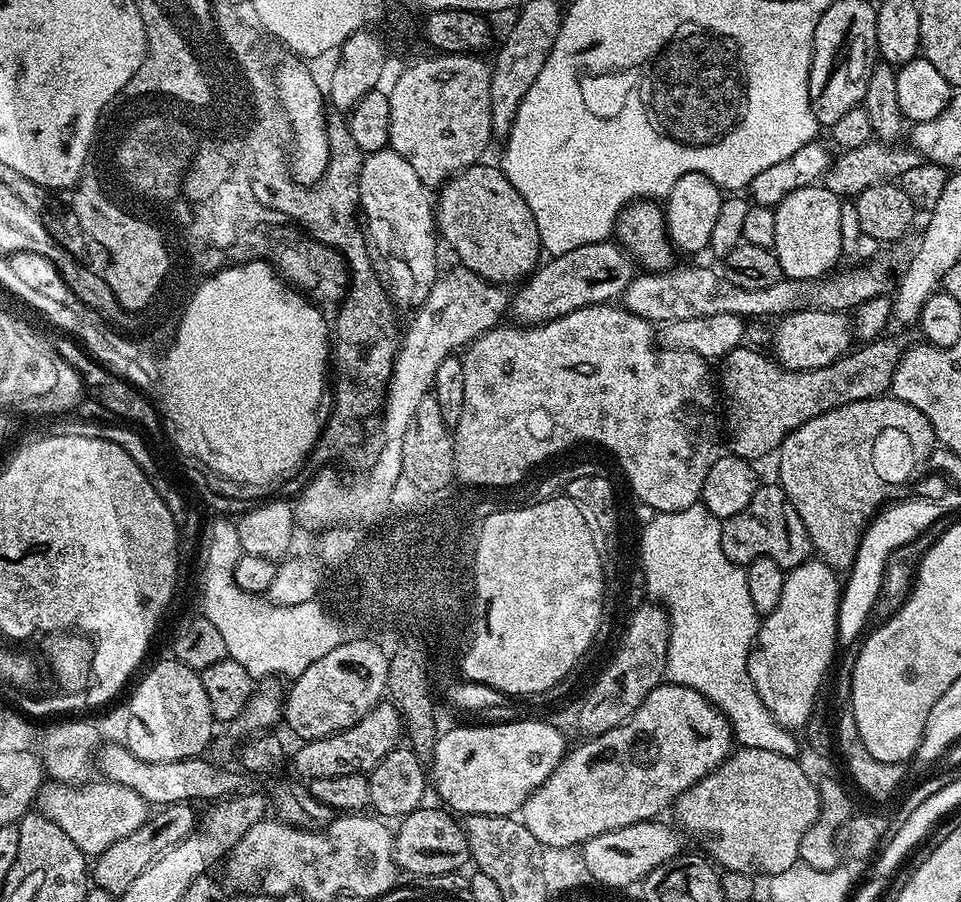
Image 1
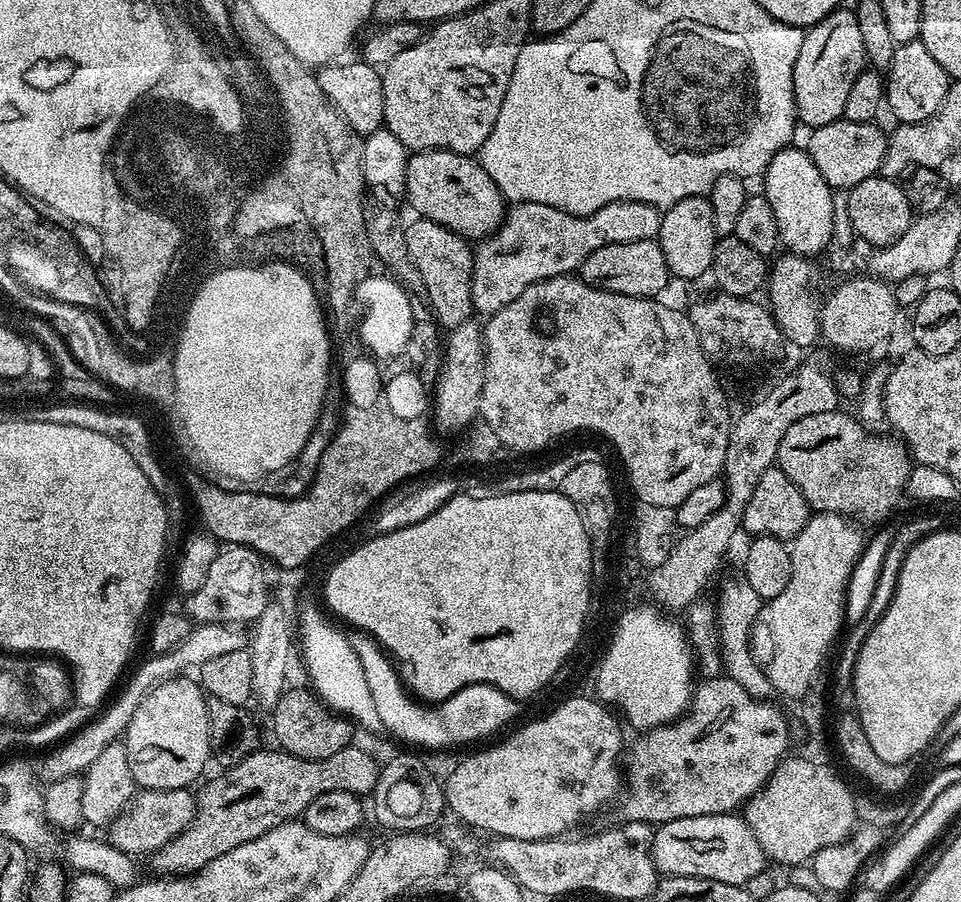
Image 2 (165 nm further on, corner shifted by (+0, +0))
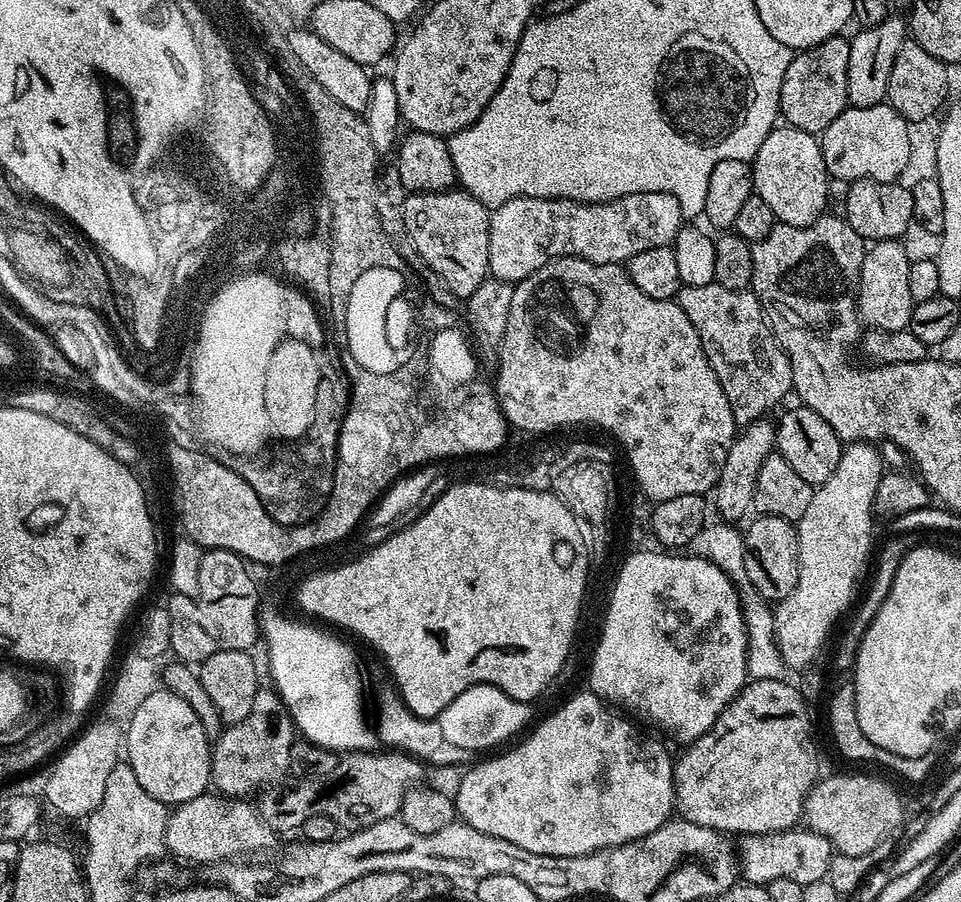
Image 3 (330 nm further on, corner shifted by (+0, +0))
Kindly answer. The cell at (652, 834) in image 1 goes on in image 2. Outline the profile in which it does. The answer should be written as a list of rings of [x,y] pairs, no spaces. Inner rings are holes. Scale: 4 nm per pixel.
[[[731,812],[674,818],[659,825],[652,833],[652,861],[665,877],[697,876],[741,886],[766,868],[766,857],[758,838],[754,838],[754,830],[743,815]]]

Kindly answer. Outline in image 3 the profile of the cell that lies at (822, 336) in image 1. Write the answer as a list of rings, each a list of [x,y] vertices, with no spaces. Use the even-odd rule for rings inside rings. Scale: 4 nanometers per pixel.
[[[877,240],[862,258],[856,311],[868,328],[902,330],[909,327],[914,307],[909,291],[910,255],[902,245],[900,240]]]

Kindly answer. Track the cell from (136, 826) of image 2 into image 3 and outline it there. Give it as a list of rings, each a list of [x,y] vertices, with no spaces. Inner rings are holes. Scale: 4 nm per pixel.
[[[205,794],[194,798],[185,804],[175,805],[171,809],[166,834],[164,835],[164,846],[169,853],[173,852],[180,860],[189,860],[192,864],[223,864],[225,862],[236,862],[241,858],[248,858],[251,852],[268,852],[276,844],[278,833],[264,821],[263,815],[255,807],[248,805],[249,801],[244,798],[221,798],[216,794]]]

